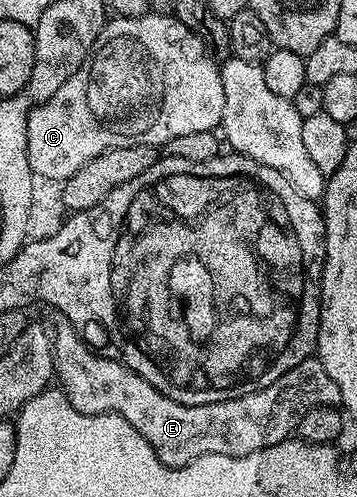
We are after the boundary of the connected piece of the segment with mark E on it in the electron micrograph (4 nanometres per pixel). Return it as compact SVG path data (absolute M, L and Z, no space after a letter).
M64 318L52 328L54 338L54 375L68 402L84 414L116 412L132 430L139 432L169 468L182 468L208 454L247 456L291 439L300 418L317 404L333 408L341 405L340 386L332 382L317 358L292 366L288 374L276 378L272 386L247 396L215 404L181 404L156 390L140 374L115 360L100 356L85 344Z

